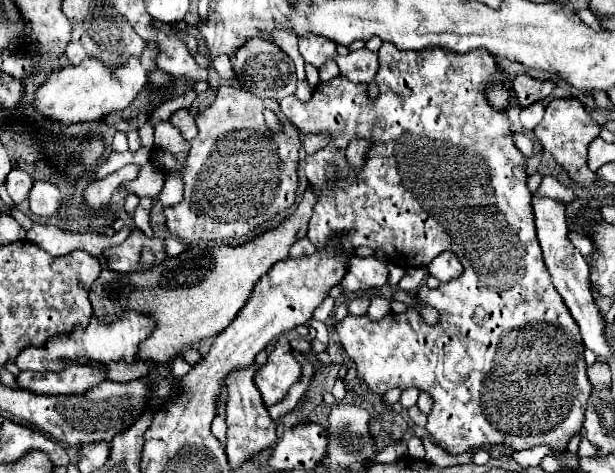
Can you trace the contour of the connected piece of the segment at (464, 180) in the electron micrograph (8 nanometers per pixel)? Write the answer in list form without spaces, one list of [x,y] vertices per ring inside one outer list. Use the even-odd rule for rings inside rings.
[[[386,41],[380,47],[380,69],[374,77],[374,81],[378,85],[378,97],[376,99],[368,97],[368,85],[350,83],[346,77],[338,75],[338,77],[334,77],[326,83],[320,83],[314,89],[312,99],[308,103],[302,103],[292,95],[292,97],[282,99],[280,107],[282,107],[282,113],[292,123],[296,123],[296,127],[302,133],[328,133],[330,135],[330,143],[324,149],[308,155],[306,165],[304,165],[304,173],[306,173],[308,181],[312,183],[312,189],[318,197],[310,225],[308,225],[308,239],[316,245],[316,249],[324,249],[332,239],[338,239],[338,243],[342,245],[344,251],[354,251],[356,247],[366,245],[366,247],[372,247],[372,249],[382,249],[386,253],[388,261],[394,261],[402,269],[426,267],[426,263],[430,263],[438,253],[452,251],[464,267],[464,273],[454,281],[442,283],[436,289],[430,289],[428,286],[421,286],[418,289],[418,297],[424,303],[430,303],[432,307],[436,307],[440,311],[439,321],[434,326],[426,325],[422,321],[422,317],[416,315],[414,311],[388,313],[380,321],[372,321],[372,319],[368,319],[368,315],[362,315],[362,317],[346,315],[336,325],[336,333],[338,333],[338,339],[340,339],[344,351],[348,353],[348,357],[358,367],[358,379],[362,383],[366,383],[372,393],[378,393],[378,395],[384,395],[388,390],[396,389],[396,387],[398,389],[416,387],[416,389],[428,391],[434,399],[434,409],[428,415],[426,431],[434,439],[434,443],[438,447],[442,447],[448,455],[458,455],[458,453],[478,449],[478,447],[504,445],[506,449],[522,451],[522,449],[532,449],[536,445],[546,445],[554,451],[552,455],[564,457],[568,453],[568,441],[572,439],[572,435],[576,435],[582,429],[584,407],[586,407],[586,399],[590,397],[592,385],[590,385],[588,375],[586,375],[586,361],[584,361],[584,355],[582,355],[584,345],[582,345],[582,339],[580,339],[580,331],[578,331],[576,321],[572,319],[568,307],[564,305],[562,297],[552,287],[552,279],[550,279],[546,265],[544,265],[544,259],[542,259],[542,249],[540,249],[538,239],[534,235],[532,193],[528,191],[528,185],[526,185],[526,179],[528,179],[526,159],[514,147],[506,109],[496,109],[494,105],[490,105],[490,101],[486,97],[486,89],[496,83],[498,73],[500,73],[500,67],[498,67],[494,55],[490,51],[484,51],[484,49],[468,51],[464,55],[450,55],[448,51],[442,51],[442,49],[436,49],[436,51],[400,51],[394,43]],[[356,137],[370,139],[370,143],[372,143],[370,149],[368,149],[366,161],[360,169],[350,167],[350,163],[346,161],[346,147]],[[330,163],[336,163],[340,167],[338,183],[328,183],[326,177],[320,171],[320,165],[330,165]]]

